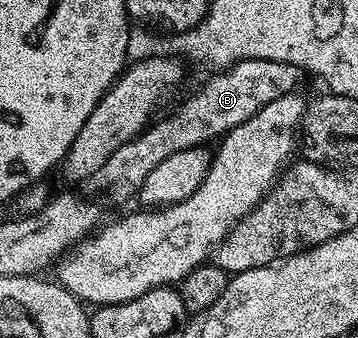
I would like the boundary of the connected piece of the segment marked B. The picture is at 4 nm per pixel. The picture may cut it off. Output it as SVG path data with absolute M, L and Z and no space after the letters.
M258 58L257 60L241 60L237 64L228 66L225 70L212 73L210 77L211 79L196 94L189 95L168 118L163 118L160 122L152 121L143 133L137 135L133 140L121 144L121 148L117 148L117 152L113 152L113 156L109 156L109 160L105 160L101 169L96 171L93 181L101 189L107 190L108 196L113 201L127 202L130 198L134 199L139 193L141 184L145 184L145 176L149 176L149 172L153 172L153 168L157 168L157 164L161 164L161 160L165 160L168 156L173 156L185 148L210 143L210 138L222 139L223 135L228 134L233 128L237 128L237 124L245 124L245 120L252 118L257 112L261 112L261 108L265 108L265 104L286 94L296 93L300 89L298 86L301 72L288 62Z

